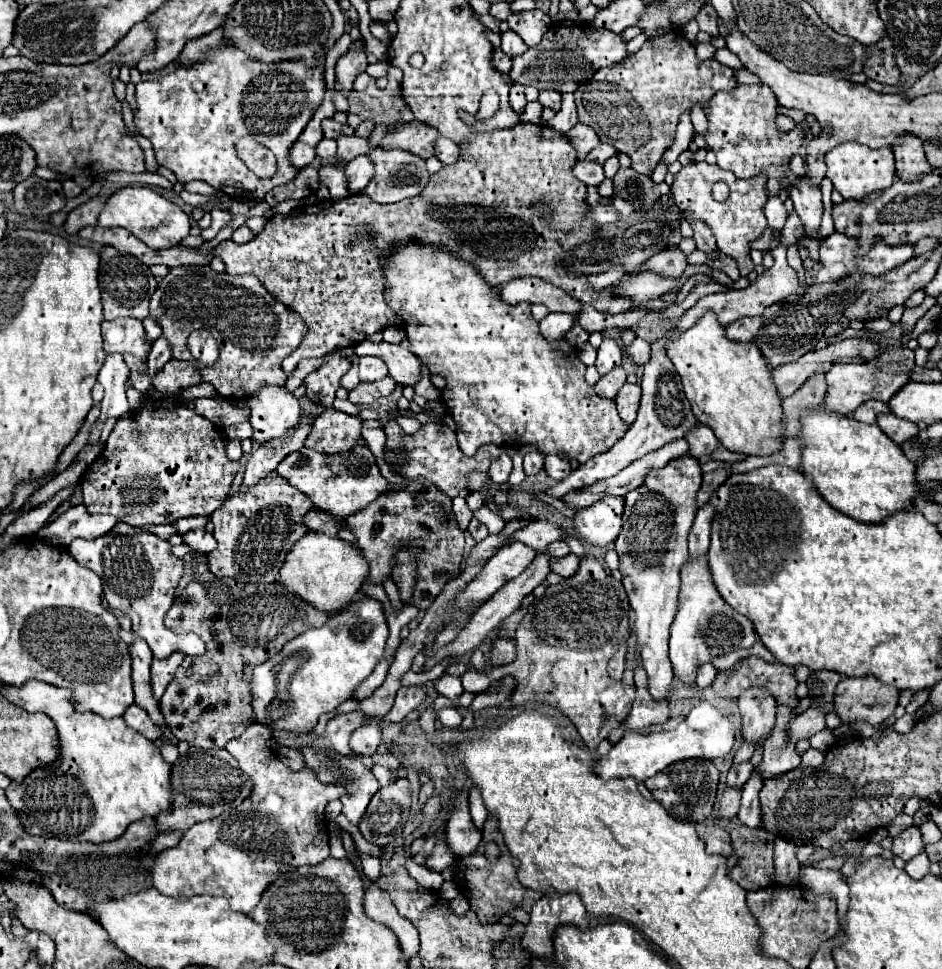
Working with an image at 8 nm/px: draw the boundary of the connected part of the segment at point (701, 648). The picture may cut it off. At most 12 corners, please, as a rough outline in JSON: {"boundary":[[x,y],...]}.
{"boundary":[[708,558],[682,566],[670,630],[674,674],[758,640],[724,602]]}

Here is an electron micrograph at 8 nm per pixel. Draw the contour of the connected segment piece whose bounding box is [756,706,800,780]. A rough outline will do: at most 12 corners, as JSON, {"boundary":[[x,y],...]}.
{"boundary":[[778,706],[776,726],[764,740],[762,780],[800,766],[794,742],[786,736],[792,710]]}

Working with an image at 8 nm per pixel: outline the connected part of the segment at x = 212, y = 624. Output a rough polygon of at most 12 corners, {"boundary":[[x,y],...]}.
{"boundary":[[190,582],[164,624],[206,644],[160,698],[178,740],[256,722],[252,670],[326,624],[282,588]]}

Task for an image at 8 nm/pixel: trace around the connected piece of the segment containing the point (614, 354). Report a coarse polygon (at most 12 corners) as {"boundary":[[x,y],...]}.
{"boundary":[[604,338],[598,348],[596,368],[606,376],[622,362],[618,344]]}

